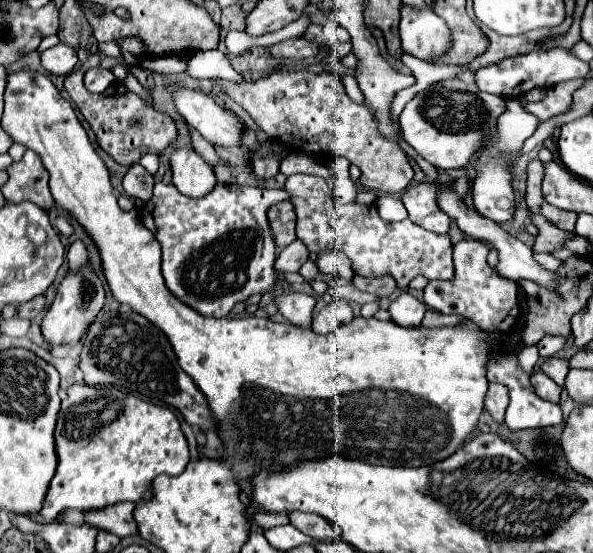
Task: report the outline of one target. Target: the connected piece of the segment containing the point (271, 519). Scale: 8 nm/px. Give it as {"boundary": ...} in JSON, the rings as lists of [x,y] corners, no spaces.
{"boundary":[[[257,510],[255,514],[253,514],[253,520],[263,528],[263,530],[267,530],[267,528],[271,528],[271,526],[279,526],[279,524],[287,524],[289,522],[289,518],[287,518],[287,514],[263,514],[261,510]]]}

